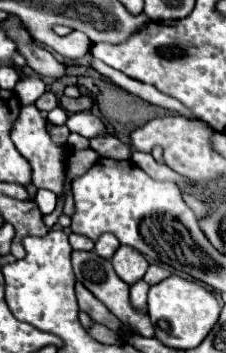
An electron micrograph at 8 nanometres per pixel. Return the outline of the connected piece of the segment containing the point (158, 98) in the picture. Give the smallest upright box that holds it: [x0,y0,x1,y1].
[91,60,193,118]

